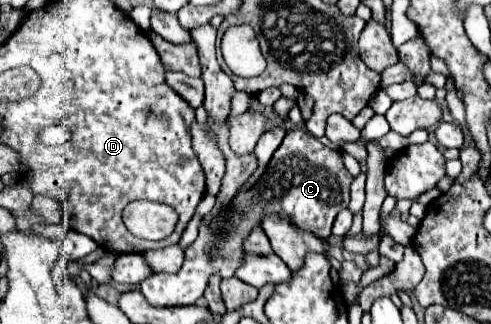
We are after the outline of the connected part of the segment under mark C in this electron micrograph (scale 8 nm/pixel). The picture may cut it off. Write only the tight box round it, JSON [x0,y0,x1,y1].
[140,129,352,307]

